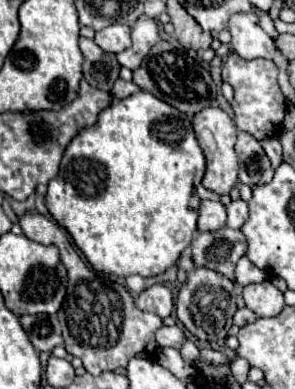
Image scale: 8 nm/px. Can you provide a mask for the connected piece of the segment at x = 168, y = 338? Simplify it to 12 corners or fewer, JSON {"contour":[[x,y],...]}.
{"contour":[[161,326],[157,344],[181,348],[185,332],[179,326]]}

